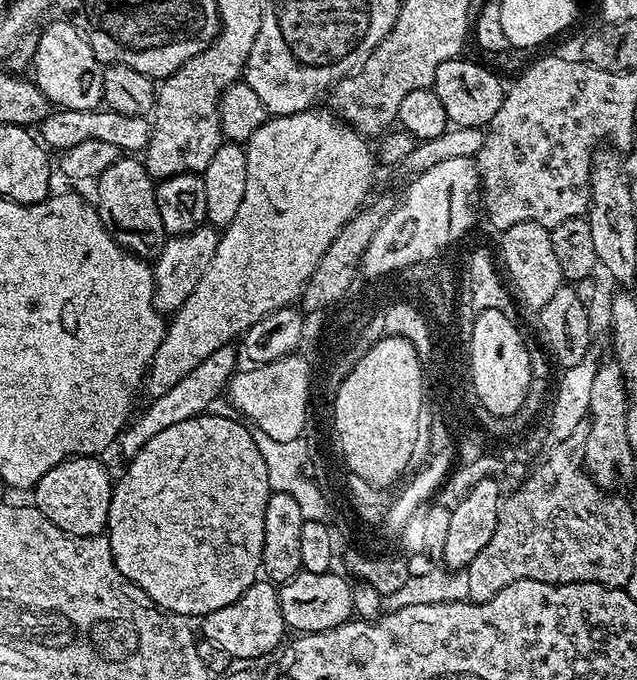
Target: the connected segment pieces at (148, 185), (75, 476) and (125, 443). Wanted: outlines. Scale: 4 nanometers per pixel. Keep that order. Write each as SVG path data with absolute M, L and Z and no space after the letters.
M132 154L125 155L118 162L114 162L114 166L102 170L102 174L94 181L94 187L94 207L100 214L104 228L120 243L120 247L141 258L159 256L166 233L162 226L162 214L158 214L156 184L144 167L143 159Z
M75 455L70 460L63 460L58 466L46 470L34 489L34 506L54 526L72 536L99 536L108 527L110 502L114 476L108 473L103 459L94 456Z
M232 344L214 350L214 354L210 354L210 358L206 358L197 368L190 370L190 374L186 374L182 382L170 386L166 394L155 396L148 402L150 403L148 409L140 417L137 415L121 432L118 448L125 452L125 457L130 458L138 454L138 450L142 450L142 446L146 446L146 442L150 442L154 434L174 426L177 422L186 422L186 418L205 415L210 402L225 395L228 381L236 375L237 371L238 352Z

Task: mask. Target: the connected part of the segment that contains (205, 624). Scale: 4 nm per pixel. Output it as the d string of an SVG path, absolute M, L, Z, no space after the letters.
M257 582L250 585L240 597L230 602L230 606L222 606L222 610L206 614L199 624L199 635L214 642L214 646L226 650L226 654L230 654L236 662L256 660L259 656L270 655L272 651L275 653L281 647L280 639L283 638L284 632L286 633L280 609L280 594L277 585L272 582Z

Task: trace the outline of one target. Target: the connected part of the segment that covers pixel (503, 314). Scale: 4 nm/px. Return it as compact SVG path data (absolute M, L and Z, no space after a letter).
M486 308L475 313L468 365L478 404L492 416L510 418L526 402L530 390L529 345L524 345L520 328L503 308Z

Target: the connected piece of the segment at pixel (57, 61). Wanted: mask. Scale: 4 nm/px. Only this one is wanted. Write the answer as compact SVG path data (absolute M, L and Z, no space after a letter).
M60 18L53 24L48 24L40 32L40 37L35 37L30 63L32 63L31 79L40 87L42 94L46 94L49 105L63 110L94 110L104 104L104 91L102 90L102 78L104 68L100 59L94 54L90 42L67 19Z

